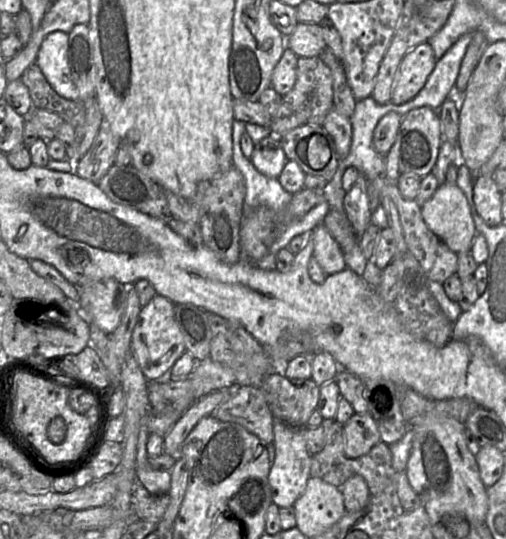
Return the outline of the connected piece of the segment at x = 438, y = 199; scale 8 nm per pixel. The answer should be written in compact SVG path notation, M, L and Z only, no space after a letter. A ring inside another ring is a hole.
M457 164L450 165L446 172L446 181L439 185L432 197L421 206L421 215L428 228L456 254L470 251L477 234L469 203L456 185L457 172Z

